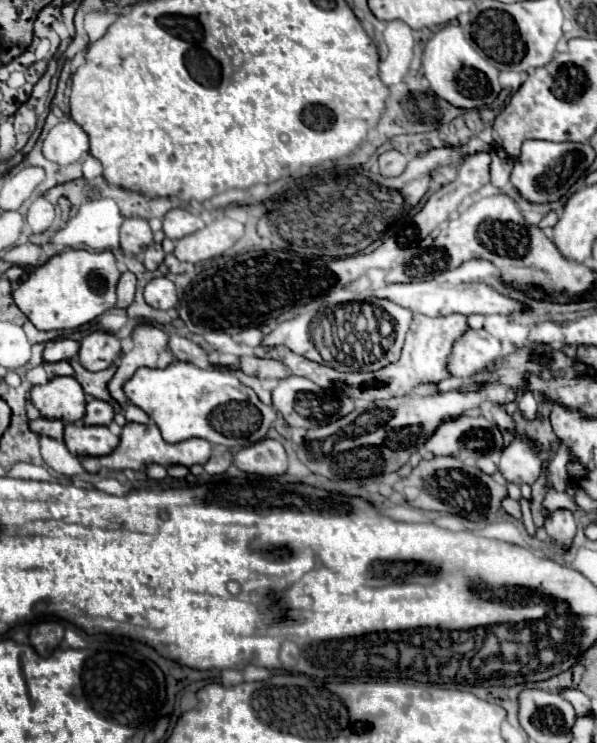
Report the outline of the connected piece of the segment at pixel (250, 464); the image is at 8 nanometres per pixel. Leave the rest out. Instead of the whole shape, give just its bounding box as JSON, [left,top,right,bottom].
[234,438,288,476]

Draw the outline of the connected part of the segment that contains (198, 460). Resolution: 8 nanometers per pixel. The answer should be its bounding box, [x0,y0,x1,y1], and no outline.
[80,422,212,474]

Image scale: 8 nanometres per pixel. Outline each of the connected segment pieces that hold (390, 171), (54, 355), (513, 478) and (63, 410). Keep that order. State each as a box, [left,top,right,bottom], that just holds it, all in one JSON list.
[[380,150,408,176],[44,340,80,362],[498,438,548,484],[30,376,86,422]]

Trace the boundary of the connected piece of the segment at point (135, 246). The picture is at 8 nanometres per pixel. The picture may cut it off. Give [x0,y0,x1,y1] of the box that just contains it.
[120,218,152,254]

